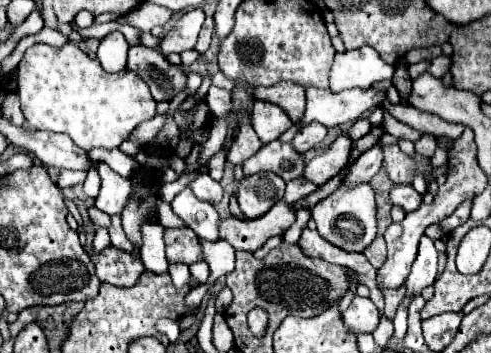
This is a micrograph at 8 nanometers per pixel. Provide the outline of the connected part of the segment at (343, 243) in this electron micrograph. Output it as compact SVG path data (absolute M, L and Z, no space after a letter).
M369 184L357 188L337 188L331 196L317 202L311 208L313 220L317 222L317 232L331 244L347 252L363 252L377 236L377 208L375 194Z

